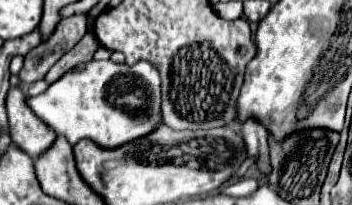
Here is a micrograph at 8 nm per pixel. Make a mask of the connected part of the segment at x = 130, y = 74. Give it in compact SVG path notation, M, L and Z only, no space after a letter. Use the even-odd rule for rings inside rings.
M90 60L86 64L80 64L72 70L68 70L62 78L52 82L42 94L28 96L26 104L30 110L44 120L56 134L64 136L72 146L82 140L90 138L102 148L116 148L124 142L130 142L132 138L140 138L142 134L148 134L148 130L154 130L160 122L158 118L158 106L160 106L160 94L158 94L158 78L156 74L150 74L146 68L154 68L150 62L136 62L134 66L126 64L114 64L112 60ZM124 78L142 80L148 88L148 106L144 110L132 110L124 106L116 106L114 98L124 96ZM106 80L114 80L112 86L106 86Z

